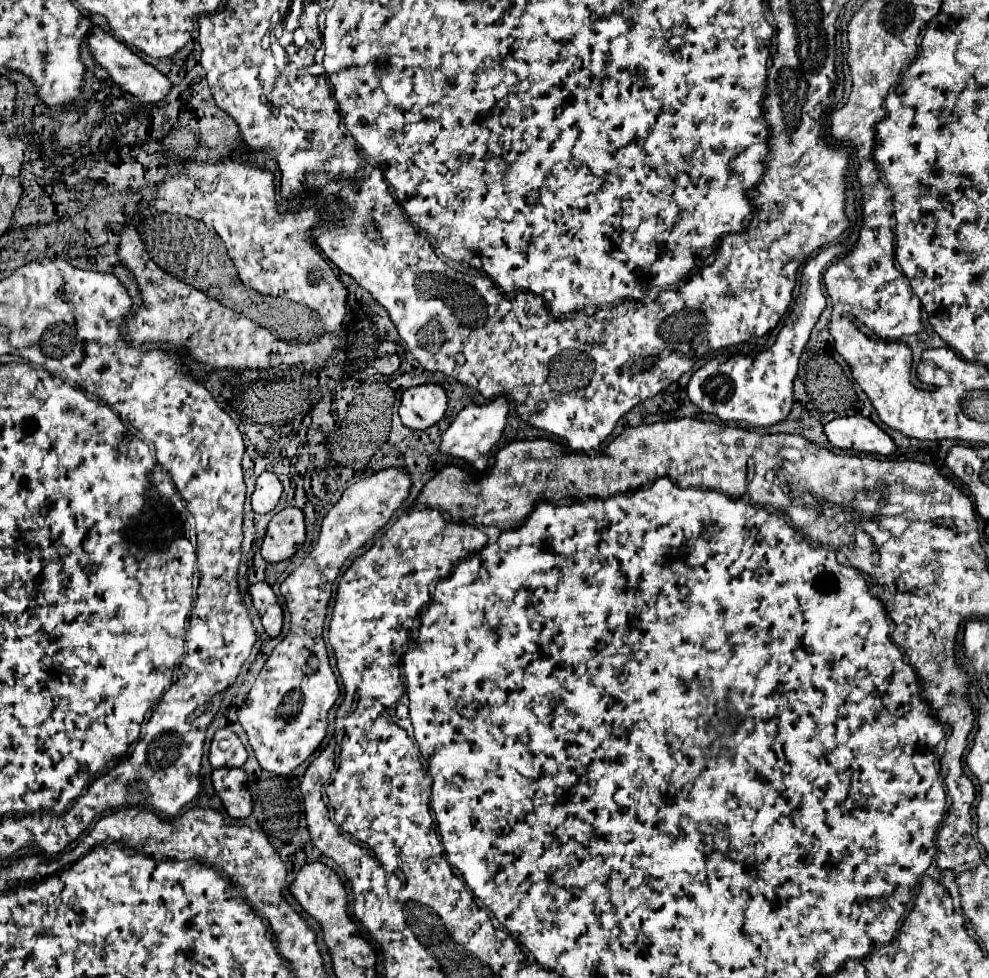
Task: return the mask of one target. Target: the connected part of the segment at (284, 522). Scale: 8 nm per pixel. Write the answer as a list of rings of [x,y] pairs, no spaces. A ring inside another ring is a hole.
[[[286,507],[276,513],[268,523],[266,537],[262,543],[262,557],[268,563],[278,563],[296,553],[302,547],[306,535],[304,513],[294,507]]]

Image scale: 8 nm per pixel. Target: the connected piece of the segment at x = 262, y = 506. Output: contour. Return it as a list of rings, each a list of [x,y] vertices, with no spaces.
[[[264,471],[258,481],[256,481],[256,489],[252,493],[252,509],[256,513],[268,513],[272,511],[282,495],[282,483],[278,481],[278,477],[270,471]]]

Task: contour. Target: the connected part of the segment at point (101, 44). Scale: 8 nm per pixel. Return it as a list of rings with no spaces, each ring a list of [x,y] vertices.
[[[92,27],[90,35],[88,35],[88,47],[90,53],[94,57],[94,61],[108,71],[108,75],[112,77],[112,81],[122,87],[126,93],[134,95],[136,99],[140,99],[142,103],[158,103],[160,99],[164,99],[172,87],[172,83],[160,73],[156,71],[152,65],[148,65],[142,57],[138,57],[136,53],[132,53],[122,41],[114,39],[112,35],[104,33],[100,27]]]

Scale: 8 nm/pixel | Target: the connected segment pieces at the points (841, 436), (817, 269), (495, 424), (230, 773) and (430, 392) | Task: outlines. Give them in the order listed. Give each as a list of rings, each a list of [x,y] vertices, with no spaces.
[[[860,415],[838,417],[824,425],[824,433],[830,445],[838,449],[870,455],[890,455],[896,449],[894,441],[878,425]]]
[[[842,243],[838,247],[826,247],[816,257],[810,257],[806,261],[800,277],[800,283],[802,283],[800,295],[794,301],[792,311],[788,313],[786,323],[780,329],[772,349],[756,357],[744,355],[744,353],[726,353],[726,355],[714,357],[690,377],[688,397],[698,409],[702,409],[704,413],[716,415],[724,423],[744,421],[752,427],[768,427],[786,419],[792,407],[792,381],[798,371],[798,359],[808,343],[812,327],[816,325],[820,313],[826,307],[822,275],[826,267],[846,251],[848,247]]]
[[[496,397],[494,401],[488,401],[484,405],[468,405],[464,407],[456,419],[450,423],[450,427],[442,433],[442,441],[438,451],[444,455],[460,457],[466,463],[470,463],[476,471],[484,471],[488,465],[488,455],[490,449],[496,445],[500,439],[504,427],[506,427],[506,417],[508,417],[508,401],[506,397]]]
[[[214,769],[212,785],[232,819],[244,819],[252,813],[252,797],[246,789],[246,773],[242,769]]]
[[[428,383],[410,387],[402,395],[400,419],[410,429],[428,429],[444,417],[446,393],[440,385]]]

